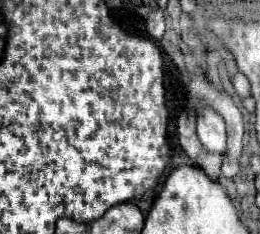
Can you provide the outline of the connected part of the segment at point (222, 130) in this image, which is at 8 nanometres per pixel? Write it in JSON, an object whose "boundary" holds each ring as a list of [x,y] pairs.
{"boundary":[[[210,109],[198,113],[198,139],[206,151],[224,153],[226,151],[226,125],[222,117]]]}

